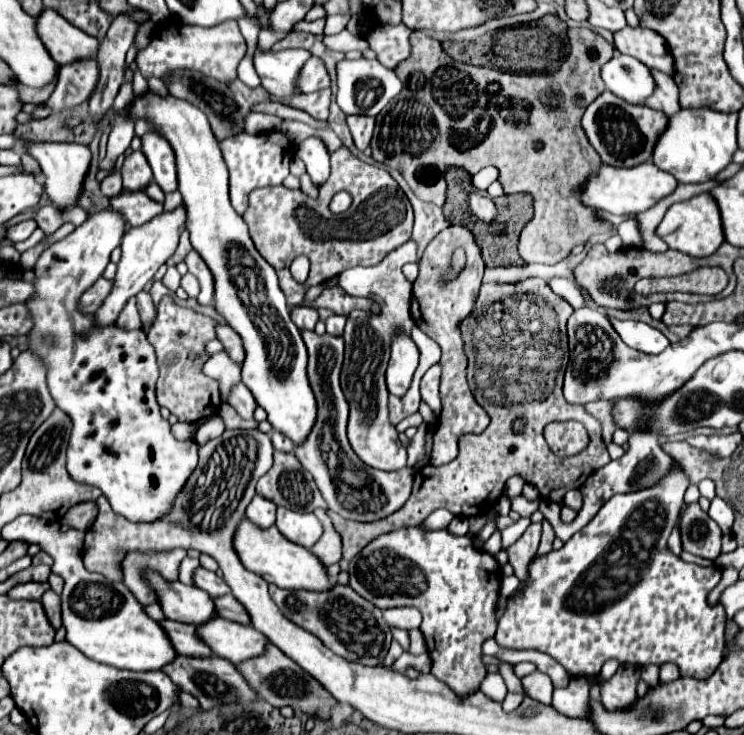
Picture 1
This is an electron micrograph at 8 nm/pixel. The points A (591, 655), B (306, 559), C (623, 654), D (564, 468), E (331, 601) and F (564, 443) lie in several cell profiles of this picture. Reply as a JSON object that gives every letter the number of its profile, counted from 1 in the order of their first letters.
{"A":1,"B":2,"C":1,"D":3,"E":4,"F":5}

